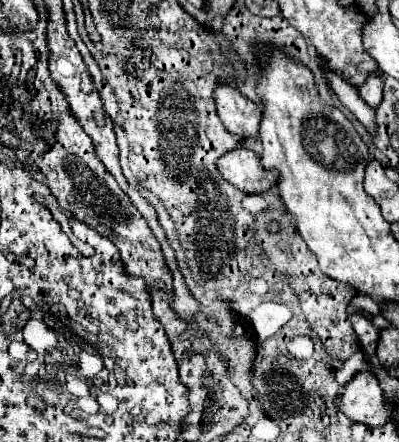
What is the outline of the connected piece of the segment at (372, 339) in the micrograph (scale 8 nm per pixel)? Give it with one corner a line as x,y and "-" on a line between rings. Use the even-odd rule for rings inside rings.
350,315
350,323
360,339
360,345
364,349
364,353
368,355
374,355
376,353
376,345
378,345
378,335
380,335
380,329
370,323
366,317
362,315

